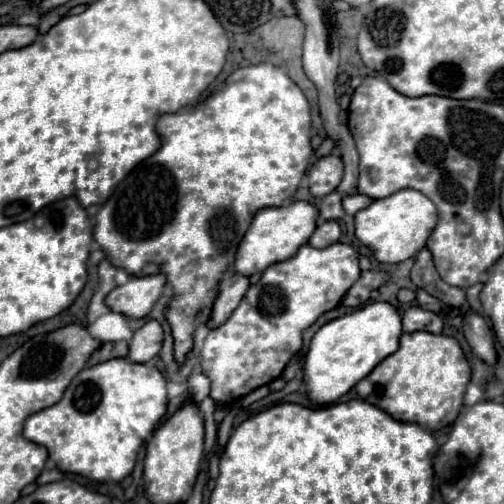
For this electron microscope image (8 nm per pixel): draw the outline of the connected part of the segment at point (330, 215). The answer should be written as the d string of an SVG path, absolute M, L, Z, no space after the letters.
M332 191L330 195L322 197L316 201L318 209L320 209L320 217L318 217L318 223L324 223L324 221L330 221L330 219L342 219L344 217L344 211L342 211L342 193L338 191Z

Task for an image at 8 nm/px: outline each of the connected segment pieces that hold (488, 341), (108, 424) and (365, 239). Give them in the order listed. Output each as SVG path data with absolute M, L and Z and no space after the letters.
M468 313L464 319L464 335L466 341L472 349L472 353L476 353L484 363L488 365L496 365L496 349L494 349L494 339L490 337L490 327L484 321L484 317L476 315L476 313Z
M108 359L94 367L82 369L68 385L64 397L34 415L24 423L24 437L48 449L50 459L58 469L84 475L92 481L122 481L136 465L136 455L146 439L150 439L154 427L160 423L168 407L166 381L158 369L150 369L142 363L130 363L126 359Z
M402 189L390 197L372 201L354 215L356 237L366 245L380 263L400 263L414 257L438 223L436 205L416 189Z

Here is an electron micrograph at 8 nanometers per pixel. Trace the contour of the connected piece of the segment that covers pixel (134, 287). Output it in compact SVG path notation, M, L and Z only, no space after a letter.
M162 273L150 277L130 277L126 285L112 289L104 303L114 311L122 313L128 319L142 319L150 313L156 299L166 287L166 277Z

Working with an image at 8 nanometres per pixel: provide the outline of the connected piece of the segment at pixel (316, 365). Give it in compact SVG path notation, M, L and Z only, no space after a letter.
M386 301L362 305L356 311L322 325L312 337L304 363L304 381L312 403L328 405L346 395L364 375L368 375L368 371L372 371L372 367L376 367L376 363L400 347L400 335L402 315Z

